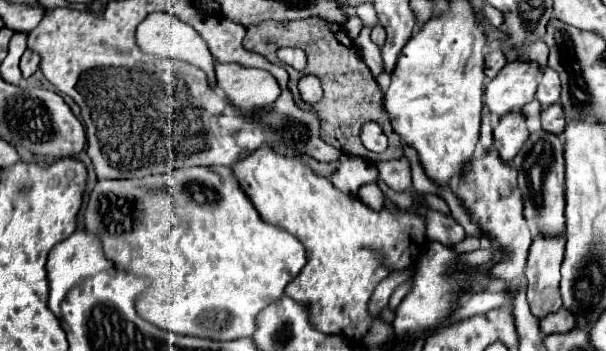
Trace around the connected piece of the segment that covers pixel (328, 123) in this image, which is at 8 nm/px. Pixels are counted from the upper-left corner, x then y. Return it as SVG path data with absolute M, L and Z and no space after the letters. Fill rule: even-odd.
M305 18L305 20L293 20L293 22L273 22L271 20L271 44L257 44L257 48L251 48L251 52L265 56L271 62L277 62L277 56L273 54L281 46L291 46L291 48L301 48L307 52L307 66L303 72L289 70L289 90L293 96L297 96L297 80L305 74L315 74L323 82L323 98L319 104L315 104L313 110L321 120L321 138L341 150L343 154L349 156L361 156L369 162L377 160L393 160L403 156L403 144L399 136L393 132L391 134L391 124L389 116L381 106L383 100L383 88L379 82L373 78L371 70L365 66L365 62L357 54L355 42L347 36L347 32L333 22L321 20L321 18ZM375 120L383 132L389 138L389 146L383 154L375 154L367 150L361 140L359 140L359 130L363 122Z

